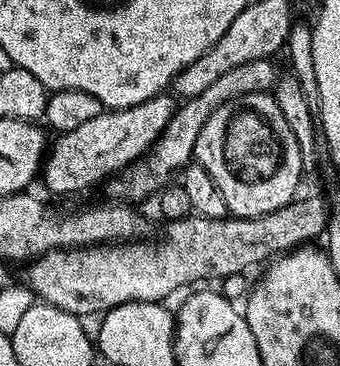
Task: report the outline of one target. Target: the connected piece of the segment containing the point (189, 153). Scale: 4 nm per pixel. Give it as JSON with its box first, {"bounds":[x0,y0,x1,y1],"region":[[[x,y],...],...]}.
{"bounds":[105,59,281,202],"region":[[[274,59],[245,62],[244,65],[237,66],[236,69],[229,70],[223,77],[217,78],[201,94],[183,100],[176,107],[169,126],[165,126],[163,135],[152,146],[150,152],[136,160],[130,168],[124,168],[122,172],[106,181],[105,189],[107,188],[108,194],[111,195],[108,197],[115,202],[139,202],[135,200],[147,200],[151,195],[152,199],[156,194],[162,192],[182,173],[186,164],[192,163],[197,137],[201,135],[205,122],[209,122],[213,110],[231,104],[233,98],[241,98],[245,94],[254,92],[271,92],[274,89],[275,83],[281,78],[281,71],[279,72],[275,63]]]}

